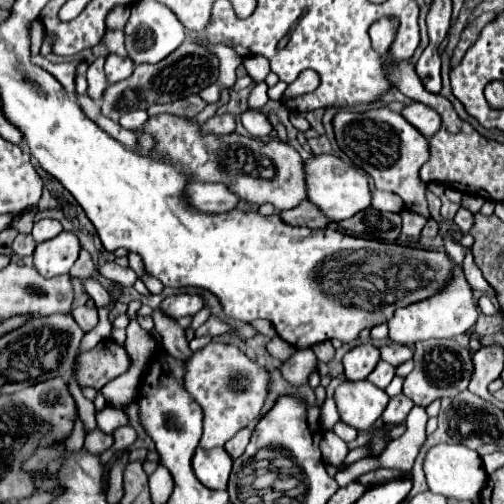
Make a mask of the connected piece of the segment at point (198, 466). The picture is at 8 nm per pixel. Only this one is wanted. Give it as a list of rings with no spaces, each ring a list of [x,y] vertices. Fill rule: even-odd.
[[[198,447],[192,457],[192,469],[196,479],[208,489],[226,489],[232,459],[224,449],[202,449]]]

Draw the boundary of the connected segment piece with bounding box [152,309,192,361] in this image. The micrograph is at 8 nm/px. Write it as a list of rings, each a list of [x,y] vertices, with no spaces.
[[[154,309],[152,317],[154,317],[154,323],[156,323],[156,333],[158,333],[160,339],[162,339],[162,347],[164,347],[174,359],[186,361],[188,357],[192,357],[192,351],[190,351],[190,347],[188,347],[186,335],[184,335],[184,329],[182,329],[174,319],[164,317],[160,309]]]

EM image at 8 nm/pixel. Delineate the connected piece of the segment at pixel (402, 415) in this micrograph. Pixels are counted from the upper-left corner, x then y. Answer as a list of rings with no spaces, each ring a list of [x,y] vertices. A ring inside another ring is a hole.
[[[400,393],[400,395],[396,395],[396,397],[390,399],[388,407],[382,413],[382,421],[386,425],[400,425],[400,423],[406,421],[406,417],[408,417],[408,413],[410,413],[412,407],[414,407],[414,403],[406,395]]]

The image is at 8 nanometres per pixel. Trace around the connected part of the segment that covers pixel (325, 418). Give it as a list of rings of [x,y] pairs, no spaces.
[[[334,385],[328,387],[328,395],[326,395],[326,401],[324,401],[324,405],[322,405],[322,423],[324,423],[324,427],[326,427],[328,431],[332,431],[332,427],[340,421],[338,411],[336,411],[336,405],[334,405],[334,399],[332,399],[332,387],[334,387]]]

